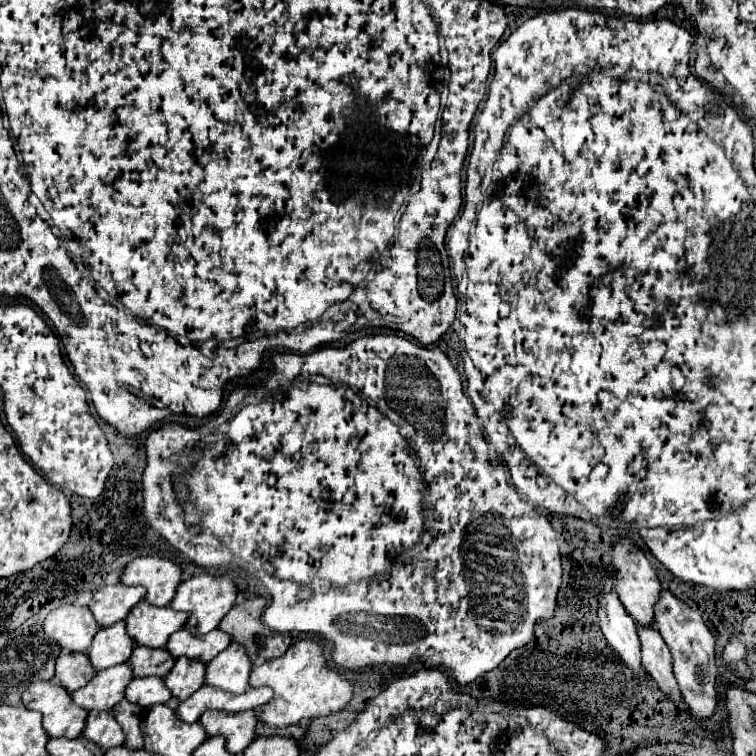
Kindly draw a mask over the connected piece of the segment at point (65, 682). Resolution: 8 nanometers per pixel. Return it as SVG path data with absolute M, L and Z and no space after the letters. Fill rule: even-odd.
M62 653L56 659L54 679L68 693L74 693L76 689L84 687L92 677L94 677L94 669L92 669L92 665L88 665L86 653Z

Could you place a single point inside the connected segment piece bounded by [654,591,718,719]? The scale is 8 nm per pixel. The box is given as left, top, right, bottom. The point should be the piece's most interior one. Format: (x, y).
(692, 646)

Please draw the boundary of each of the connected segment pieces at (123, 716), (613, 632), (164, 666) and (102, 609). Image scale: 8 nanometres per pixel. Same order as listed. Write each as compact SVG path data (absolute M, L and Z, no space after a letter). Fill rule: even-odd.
M122 699L118 705L114 705L110 709L110 713L114 715L114 719L124 729L124 735L126 735L124 747L128 747L128 749L142 749L144 739L142 739L142 733L140 733L138 725L140 725L140 719L144 717L144 709L138 707L138 705L132 705L126 699Z
M610 591L602 597L598 607L598 623L606 641L618 651L628 667L632 667L638 677L644 673L640 663L640 641L636 635L636 623L620 603L618 595Z
M134 647L132 657L128 659L134 677L164 677L172 665L174 657L166 649L148 649L148 647Z
M108 585L94 593L88 609L100 627L110 627L122 621L130 609L144 597L144 589L126 585Z

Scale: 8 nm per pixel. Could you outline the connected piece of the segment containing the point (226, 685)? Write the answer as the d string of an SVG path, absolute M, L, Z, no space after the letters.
M230 643L220 655L216 655L206 665L206 685L240 695L250 687L248 685L250 669L252 663L248 661L244 647Z

